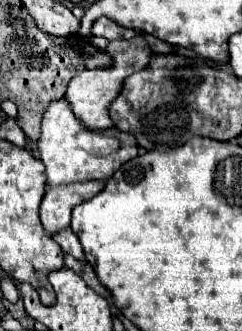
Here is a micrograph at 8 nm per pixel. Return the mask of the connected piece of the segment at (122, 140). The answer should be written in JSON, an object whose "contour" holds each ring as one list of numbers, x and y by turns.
{"contour":[[65,99,53,101,41,121,39,159,47,167,47,185,67,185,77,181,109,179,125,161,137,155,137,141,131,133,123,133,117,127,103,131,91,131,81,125]]}

